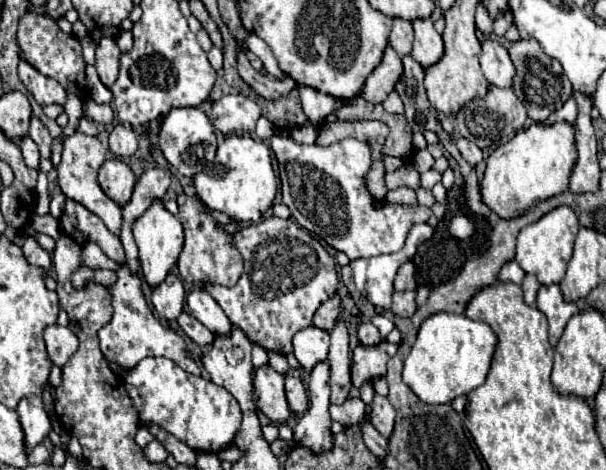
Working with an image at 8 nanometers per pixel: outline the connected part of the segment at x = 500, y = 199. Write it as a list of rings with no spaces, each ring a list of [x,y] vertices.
[[[533,124],[527,130],[519,130],[513,140],[499,146],[487,158],[485,176],[481,180],[481,200],[503,220],[517,218],[539,200],[547,200],[567,190],[575,158],[575,134],[571,124]]]

